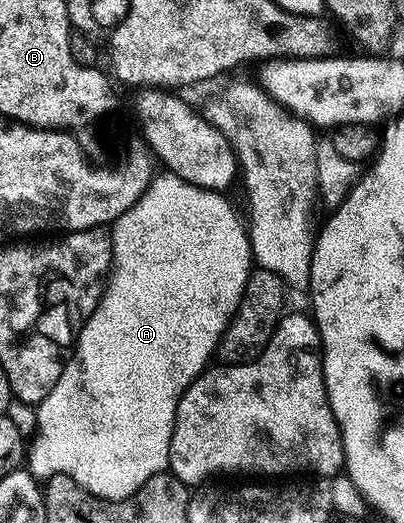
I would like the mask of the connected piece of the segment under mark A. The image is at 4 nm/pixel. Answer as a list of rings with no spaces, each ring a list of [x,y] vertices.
[[[155,175],[150,185],[144,190],[144,194],[140,194],[138,201],[128,210],[124,210],[124,214],[120,214],[109,229],[110,241],[114,247],[114,259],[110,275],[104,285],[102,300],[85,324],[77,329],[72,355],[63,363],[62,373],[56,386],[52,386],[48,398],[44,398],[41,404],[37,405],[38,437],[35,438],[34,445],[31,448],[29,445],[28,448],[28,470],[39,481],[45,482],[51,476],[64,474],[101,500],[126,500],[140,491],[148,482],[148,478],[152,478],[157,472],[167,471],[170,462],[172,430],[180,398],[186,393],[188,386],[192,386],[197,376],[201,376],[206,371],[213,361],[210,359],[219,351],[222,336],[228,330],[232,318],[238,313],[238,307],[252,271],[250,233],[243,217],[241,220],[237,210],[225,200],[227,197],[223,193],[215,192],[212,188],[196,186],[179,176],[165,175]]]

